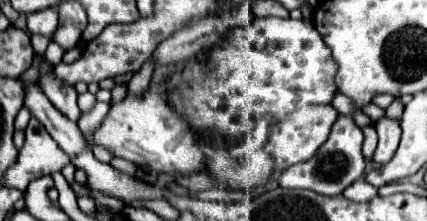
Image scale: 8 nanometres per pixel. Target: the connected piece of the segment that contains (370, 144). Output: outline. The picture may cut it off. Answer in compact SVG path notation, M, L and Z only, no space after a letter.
M364 125L362 127L362 133L364 133L364 147L362 147L362 153L366 159L372 159L374 155L374 149L376 149L376 129L374 125Z

